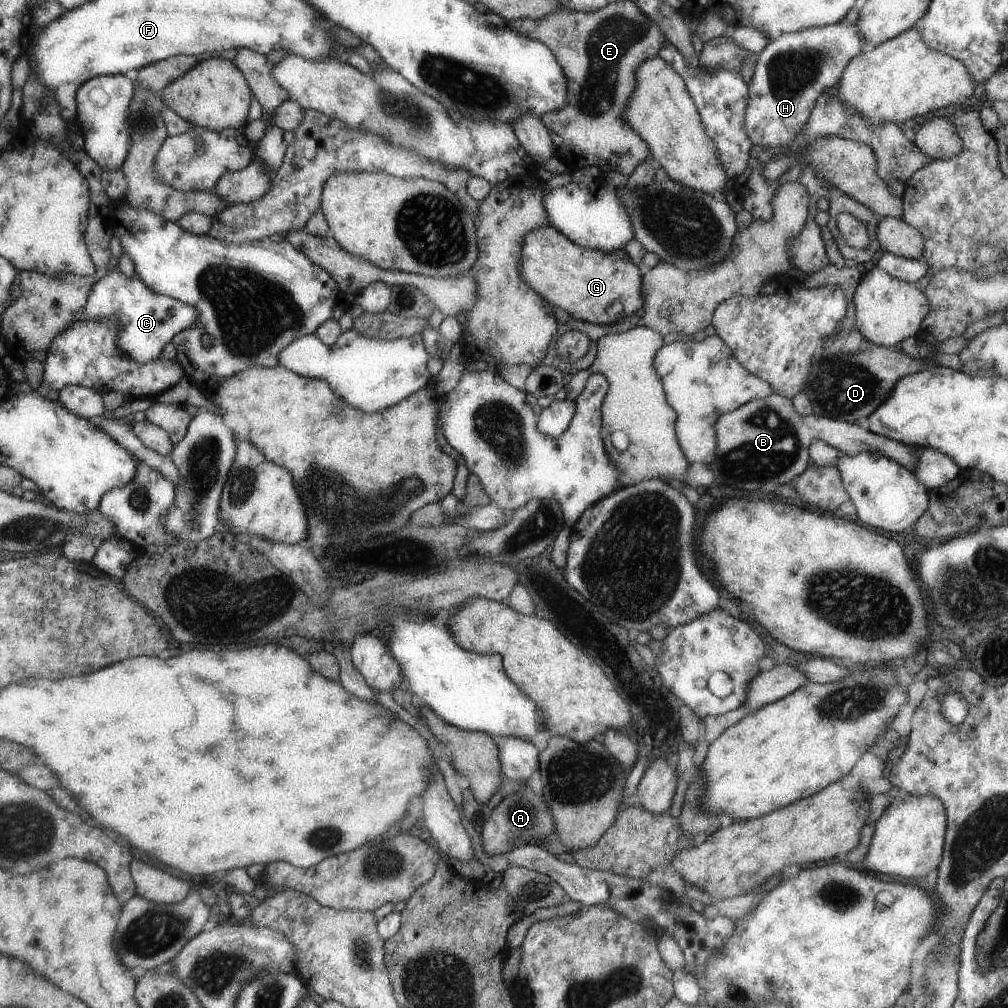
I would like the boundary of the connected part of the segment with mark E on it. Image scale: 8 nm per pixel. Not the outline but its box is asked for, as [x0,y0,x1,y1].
[508,1,670,175]

